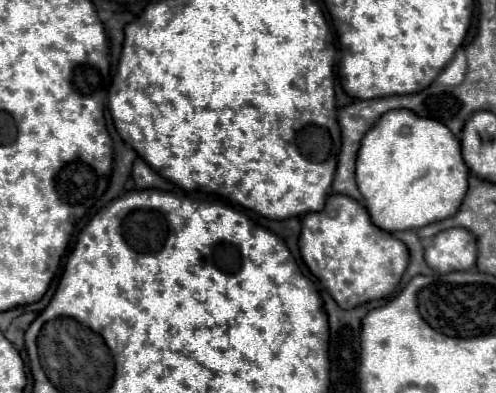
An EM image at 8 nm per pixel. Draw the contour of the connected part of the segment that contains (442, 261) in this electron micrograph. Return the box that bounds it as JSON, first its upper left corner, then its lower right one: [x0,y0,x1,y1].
[425,229,477,273]

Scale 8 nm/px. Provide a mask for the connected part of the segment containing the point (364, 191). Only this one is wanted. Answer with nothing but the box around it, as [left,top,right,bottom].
[355,109,469,231]

